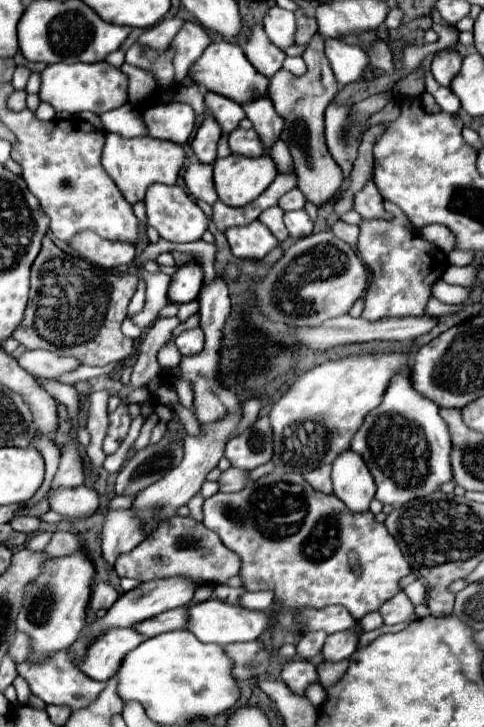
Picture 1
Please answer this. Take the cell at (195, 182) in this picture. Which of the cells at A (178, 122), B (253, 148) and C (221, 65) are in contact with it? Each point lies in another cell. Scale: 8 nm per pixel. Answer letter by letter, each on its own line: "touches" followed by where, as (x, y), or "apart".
A: apart
B: apart
C: apart

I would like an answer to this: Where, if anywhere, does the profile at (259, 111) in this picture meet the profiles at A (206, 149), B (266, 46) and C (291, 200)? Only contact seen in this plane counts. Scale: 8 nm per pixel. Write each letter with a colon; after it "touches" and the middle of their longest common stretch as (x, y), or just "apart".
A: apart
B: apart
C: apart

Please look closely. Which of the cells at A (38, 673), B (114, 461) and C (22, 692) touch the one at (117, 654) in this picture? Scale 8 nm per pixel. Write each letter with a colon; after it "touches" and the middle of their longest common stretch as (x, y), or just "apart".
A: touches (87, 674)
B: apart
C: apart

